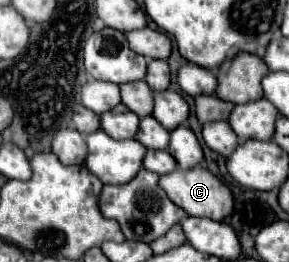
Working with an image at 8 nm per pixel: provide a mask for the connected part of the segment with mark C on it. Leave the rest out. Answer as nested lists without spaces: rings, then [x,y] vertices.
[[[194,166],[188,170],[176,168],[174,172],[168,172],[164,176],[160,176],[160,188],[170,196],[170,200],[174,204],[178,204],[180,208],[186,210],[186,214],[190,216],[198,216],[198,218],[210,218],[210,220],[224,220],[232,208],[234,208],[234,198],[232,192],[206,168],[202,166]]]

